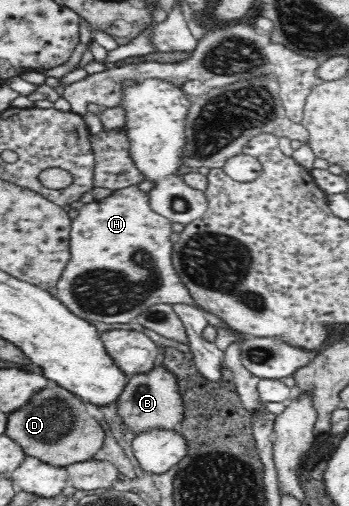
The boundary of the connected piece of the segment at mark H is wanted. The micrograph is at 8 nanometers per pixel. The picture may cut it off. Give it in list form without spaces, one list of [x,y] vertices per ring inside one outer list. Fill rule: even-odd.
[[[137,185],[119,188],[103,200],[84,204],[70,224],[70,260],[66,262],[56,294],[76,316],[106,324],[126,324],[153,304],[192,304],[186,285],[178,279],[171,263],[172,221],[152,211],[149,197]]]

